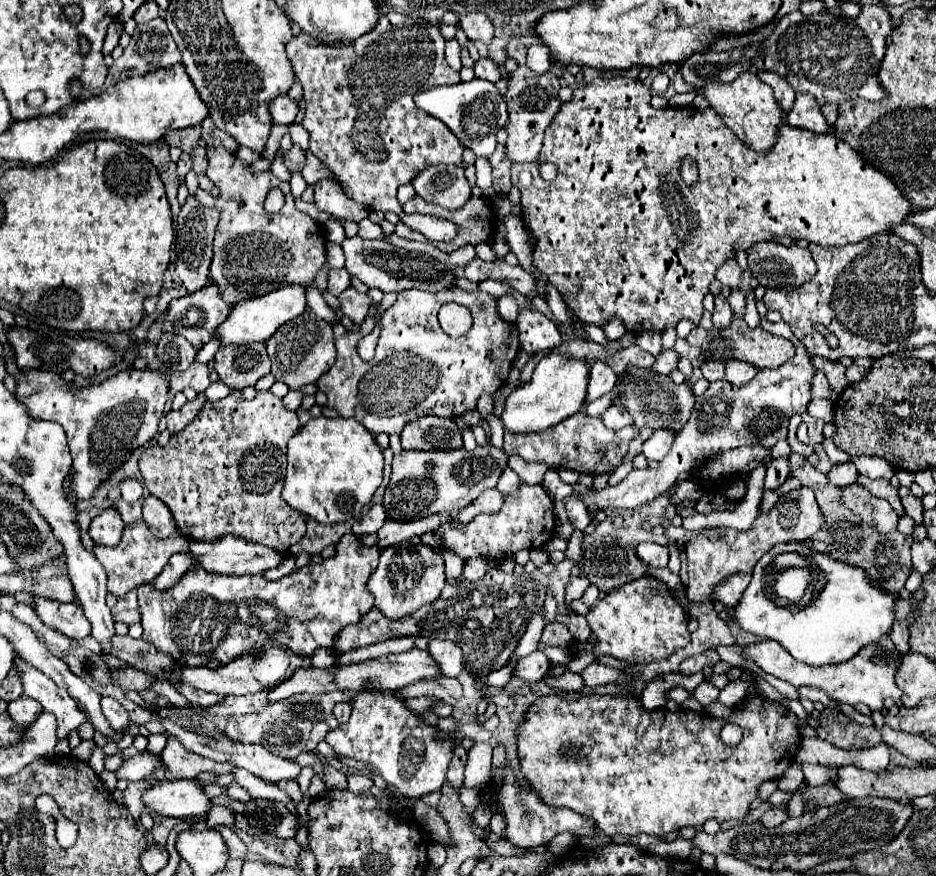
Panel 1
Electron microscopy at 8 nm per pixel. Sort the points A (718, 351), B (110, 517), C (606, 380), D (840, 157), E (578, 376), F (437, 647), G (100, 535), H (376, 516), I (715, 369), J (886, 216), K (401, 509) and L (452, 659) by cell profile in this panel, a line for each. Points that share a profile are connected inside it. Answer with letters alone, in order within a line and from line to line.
A
B G
C
D J
E
F L
H
I
K

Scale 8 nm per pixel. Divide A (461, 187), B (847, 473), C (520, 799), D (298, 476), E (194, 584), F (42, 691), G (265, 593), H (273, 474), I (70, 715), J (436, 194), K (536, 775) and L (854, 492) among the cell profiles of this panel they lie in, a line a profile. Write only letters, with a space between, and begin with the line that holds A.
A J
B
C
D
E G
F I
H
K
L

